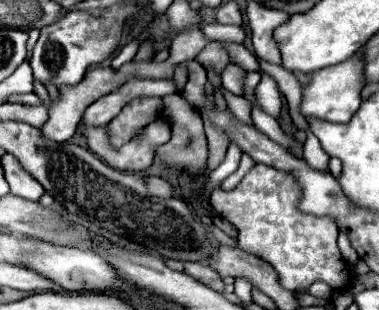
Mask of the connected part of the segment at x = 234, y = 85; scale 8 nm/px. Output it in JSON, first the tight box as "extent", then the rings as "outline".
{"extent":[220,64,244,96],"outline":[[[228,64],[220,76],[224,89],[237,96],[242,95],[242,78],[244,78],[244,70],[236,64]]]}

